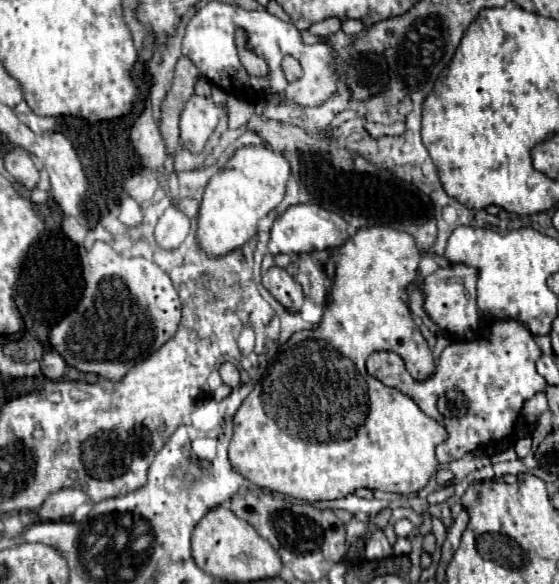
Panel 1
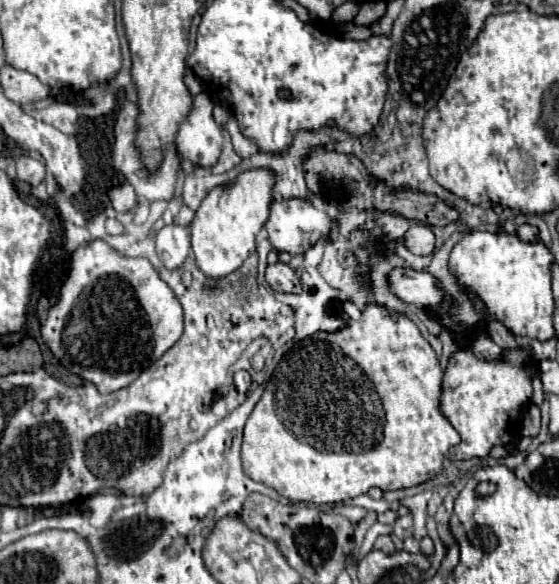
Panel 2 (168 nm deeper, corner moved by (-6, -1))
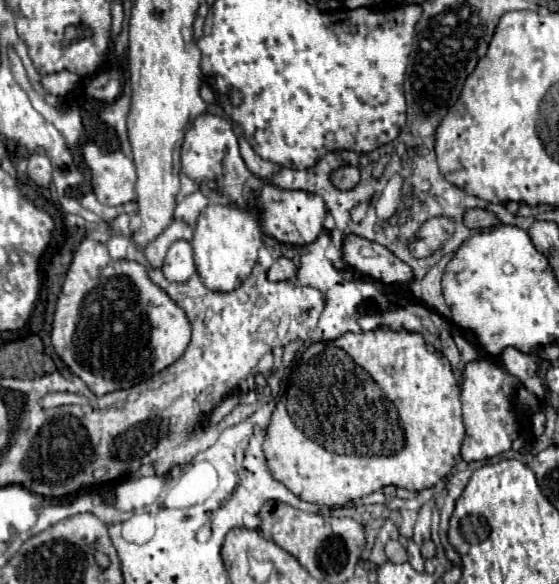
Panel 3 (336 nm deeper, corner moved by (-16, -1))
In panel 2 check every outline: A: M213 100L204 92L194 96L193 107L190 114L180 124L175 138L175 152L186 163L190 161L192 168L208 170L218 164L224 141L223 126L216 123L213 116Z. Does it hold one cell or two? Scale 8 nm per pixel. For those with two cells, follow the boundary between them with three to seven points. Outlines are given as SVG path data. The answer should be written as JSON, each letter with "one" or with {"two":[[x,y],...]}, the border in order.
{"A":"one"}

